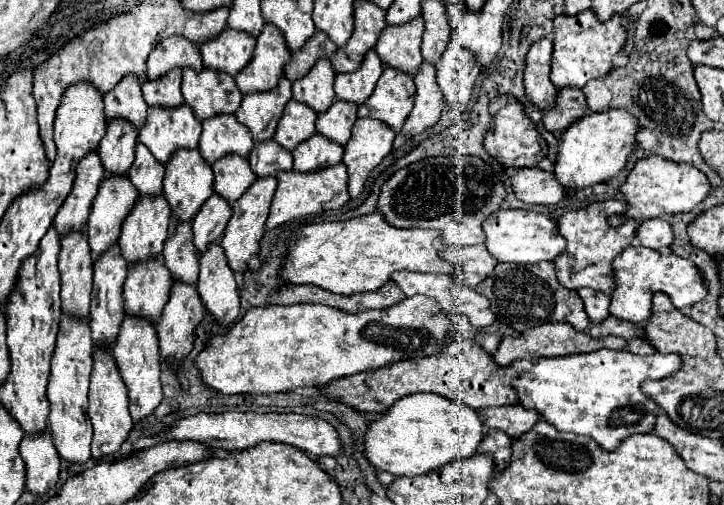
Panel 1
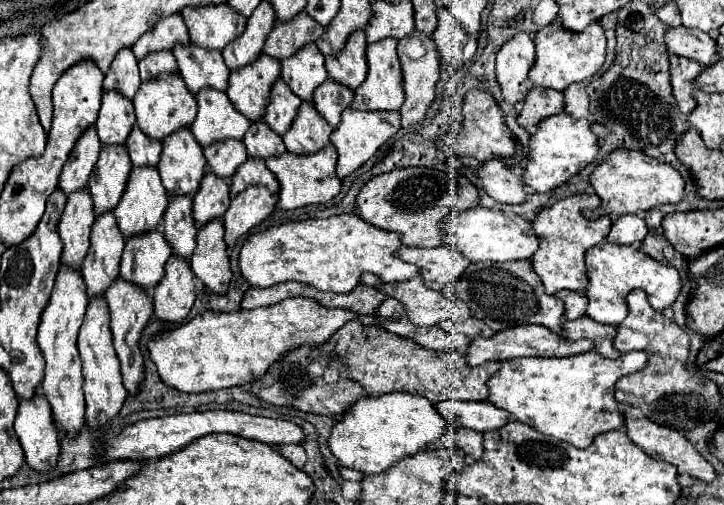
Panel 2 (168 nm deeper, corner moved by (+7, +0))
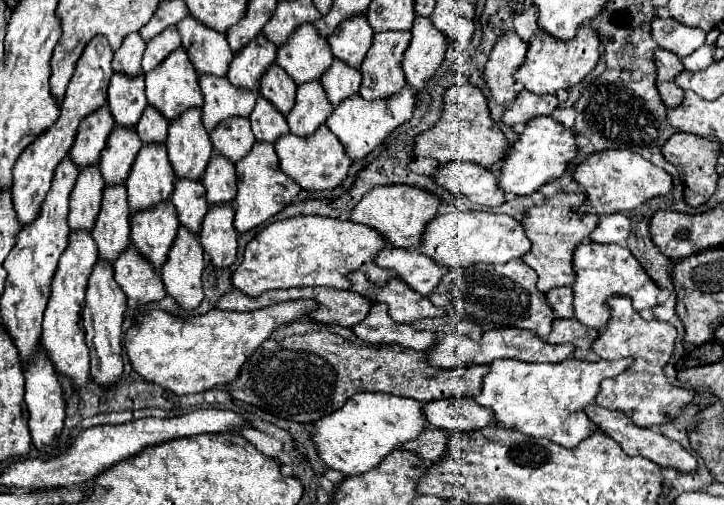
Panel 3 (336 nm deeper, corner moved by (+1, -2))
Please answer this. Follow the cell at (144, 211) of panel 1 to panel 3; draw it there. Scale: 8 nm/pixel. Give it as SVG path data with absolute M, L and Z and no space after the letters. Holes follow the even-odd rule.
M143 146L137 152L137 162L127 178L127 194L131 212L151 208L165 202L175 186L173 168L165 158L165 146Z

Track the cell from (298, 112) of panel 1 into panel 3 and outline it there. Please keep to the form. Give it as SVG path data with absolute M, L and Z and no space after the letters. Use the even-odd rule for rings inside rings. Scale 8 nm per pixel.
M273 64L261 76L261 96L273 102L281 114L289 114L289 110L293 108L295 92L297 92L297 84L277 64Z

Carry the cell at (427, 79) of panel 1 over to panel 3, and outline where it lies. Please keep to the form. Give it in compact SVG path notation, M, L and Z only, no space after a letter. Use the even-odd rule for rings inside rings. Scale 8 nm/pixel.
M415 16L411 34L413 38L403 58L403 72L407 82L415 88L415 92L421 92L427 78L433 76L439 64L443 62L447 42L445 36L437 32L431 18Z

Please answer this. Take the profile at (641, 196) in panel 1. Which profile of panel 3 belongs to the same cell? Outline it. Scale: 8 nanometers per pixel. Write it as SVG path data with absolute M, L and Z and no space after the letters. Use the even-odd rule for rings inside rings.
M603 150L591 154L587 160L575 166L573 178L585 188L587 202L593 204L593 214L615 214L615 212L631 212L633 208L645 204L647 200L671 192L671 176L651 162L645 162L639 154L629 150Z

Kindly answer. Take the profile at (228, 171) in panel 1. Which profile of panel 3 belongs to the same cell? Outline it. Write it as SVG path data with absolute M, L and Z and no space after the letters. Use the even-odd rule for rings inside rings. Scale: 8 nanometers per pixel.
M229 118L229 122L221 122L221 126L213 130L211 142L217 154L225 156L231 162L237 162L251 150L255 138L247 118Z

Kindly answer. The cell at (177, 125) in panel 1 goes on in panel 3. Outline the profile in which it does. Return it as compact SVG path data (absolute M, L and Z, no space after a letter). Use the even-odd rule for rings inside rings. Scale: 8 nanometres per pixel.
M177 48L175 54L165 58L157 70L151 70L145 76L145 94L151 106L155 106L167 120L177 118L181 112L189 108L201 108L203 106L203 94L199 88L199 74L193 70L193 64L189 62L189 56L185 54L185 48Z

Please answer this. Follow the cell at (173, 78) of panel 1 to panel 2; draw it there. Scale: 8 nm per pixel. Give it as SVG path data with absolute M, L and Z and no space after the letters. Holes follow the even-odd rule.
M155 52L151 56L145 56L139 60L139 70L141 70L141 80L153 80L161 74L175 74L177 72L177 62L173 58L173 52Z

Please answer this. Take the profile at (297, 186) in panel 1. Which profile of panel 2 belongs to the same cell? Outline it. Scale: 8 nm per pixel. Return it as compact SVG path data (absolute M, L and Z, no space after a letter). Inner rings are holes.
M333 146L323 148L315 154L307 154L307 156L295 156L295 154L285 152L279 158L267 158L265 164L279 180L281 192L279 192L277 208L281 210L295 210L295 208L311 206L311 204L327 204L341 192L341 182L335 176L337 152Z

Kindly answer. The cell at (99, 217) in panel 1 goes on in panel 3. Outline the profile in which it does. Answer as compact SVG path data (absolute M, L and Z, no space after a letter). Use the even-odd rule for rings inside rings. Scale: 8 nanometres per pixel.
M111 130L105 150L101 152L99 170L105 178L105 184L125 184L133 160L143 142L137 138L137 130Z

